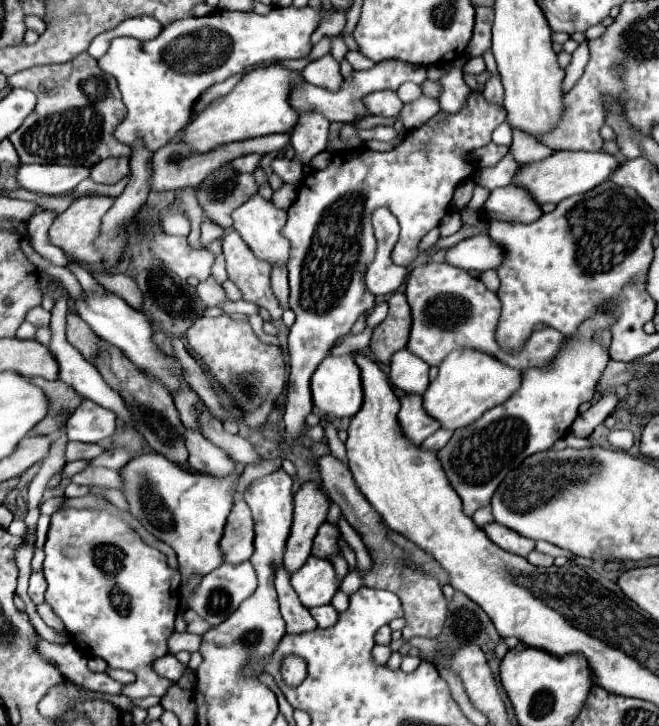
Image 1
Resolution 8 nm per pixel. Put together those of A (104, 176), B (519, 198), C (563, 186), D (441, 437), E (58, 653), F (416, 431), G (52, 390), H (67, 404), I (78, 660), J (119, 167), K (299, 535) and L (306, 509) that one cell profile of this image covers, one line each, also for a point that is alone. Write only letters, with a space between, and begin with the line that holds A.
A J
B
C
D
E I
F
G H
K L

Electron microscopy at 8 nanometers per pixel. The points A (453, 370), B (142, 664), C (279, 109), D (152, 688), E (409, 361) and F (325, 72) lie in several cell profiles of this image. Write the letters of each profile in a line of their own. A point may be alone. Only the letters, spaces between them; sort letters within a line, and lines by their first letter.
A
B D
C
E
F

